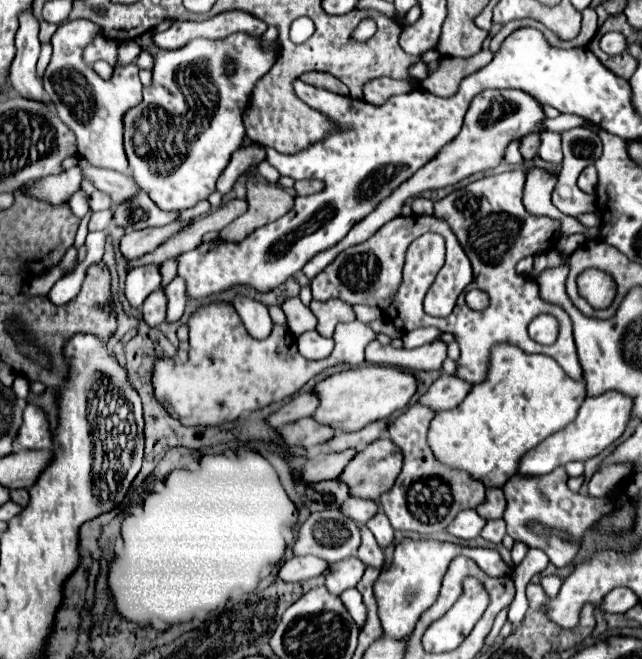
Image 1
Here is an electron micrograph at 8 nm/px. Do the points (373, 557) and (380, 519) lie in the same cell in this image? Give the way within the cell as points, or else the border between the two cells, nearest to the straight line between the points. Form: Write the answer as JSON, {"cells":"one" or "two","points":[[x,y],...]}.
{"cells":"two","points":[[365,526],[372,531],[372,534],[374,535],[374,538],[376,539],[378,546],[380,546],[381,549],[383,549]]}

